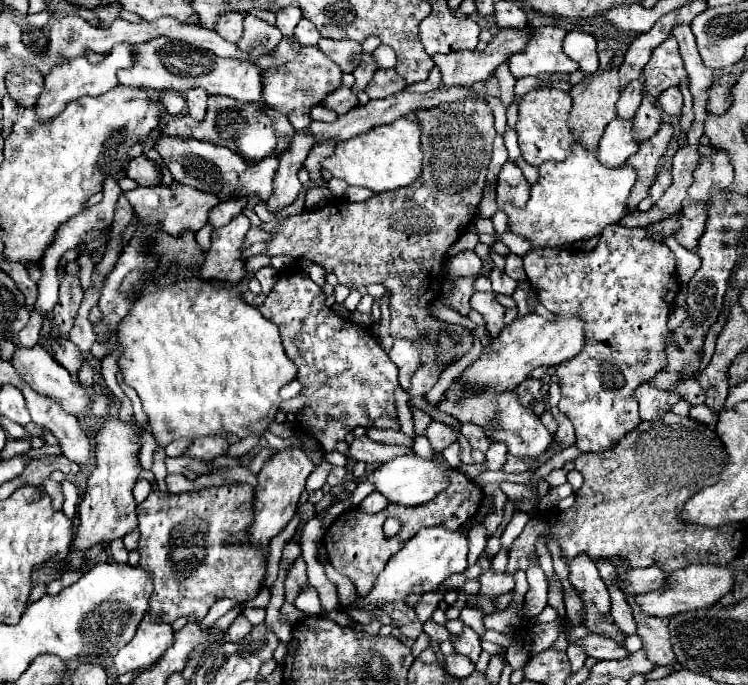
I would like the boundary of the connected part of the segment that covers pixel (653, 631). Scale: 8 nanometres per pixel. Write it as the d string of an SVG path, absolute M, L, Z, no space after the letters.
M627 595L629 605L635 611L635 619L637 619L637 635L643 643L643 651L647 653L649 661L655 661L655 665L663 665L663 667L673 667L677 663L675 653L671 651L671 643L669 643L669 619L661 619L661 617L649 617L639 613L635 597Z

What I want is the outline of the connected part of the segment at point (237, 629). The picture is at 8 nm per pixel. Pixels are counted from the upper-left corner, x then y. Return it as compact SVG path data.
M239 615L239 617L233 621L233 625L227 629L227 639L229 639L229 641L239 641L239 639L245 637L251 629L253 629L253 625L247 621L247 617L245 617L245 615Z

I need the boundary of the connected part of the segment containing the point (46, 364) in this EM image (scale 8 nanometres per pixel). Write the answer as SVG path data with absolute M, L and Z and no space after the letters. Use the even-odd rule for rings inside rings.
M35 345L33 349L25 349L25 347L15 347L15 353L11 357L11 365L17 367L17 373L23 377L23 381L27 381L33 391L53 397L67 413L73 413L77 417L81 417L89 407L91 407L91 397L89 391L81 385L81 383L73 383L71 375L65 367L61 367L55 357L43 347L43 345Z

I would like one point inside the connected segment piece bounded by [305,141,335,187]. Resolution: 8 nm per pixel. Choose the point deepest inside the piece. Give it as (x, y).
(313, 162)

